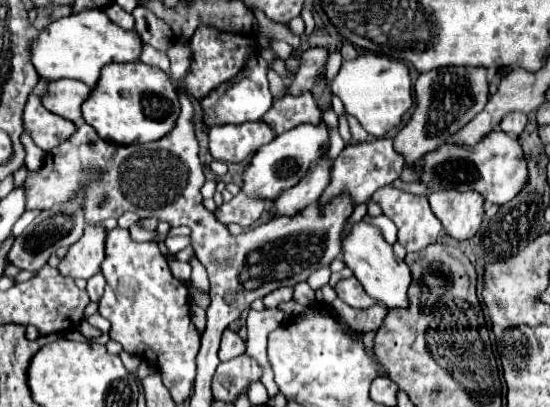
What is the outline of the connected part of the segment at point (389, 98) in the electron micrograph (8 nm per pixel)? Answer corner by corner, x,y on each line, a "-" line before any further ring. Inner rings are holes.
361,54
359,58
345,62
331,88
343,100
347,114
355,116
361,126
375,138
387,136
395,126
399,126
403,114
413,106
413,90
407,64
389,60
385,54

